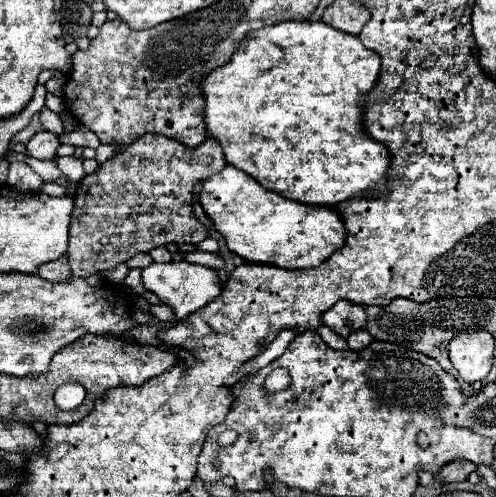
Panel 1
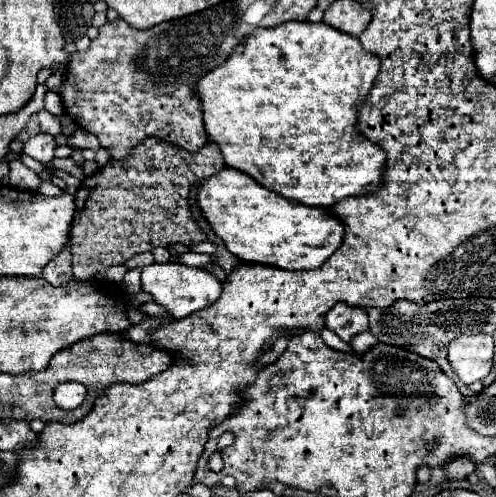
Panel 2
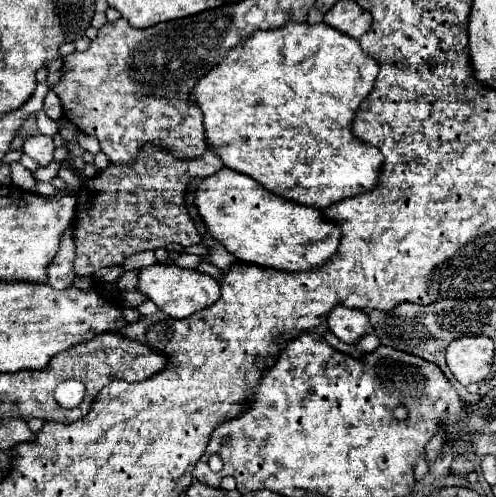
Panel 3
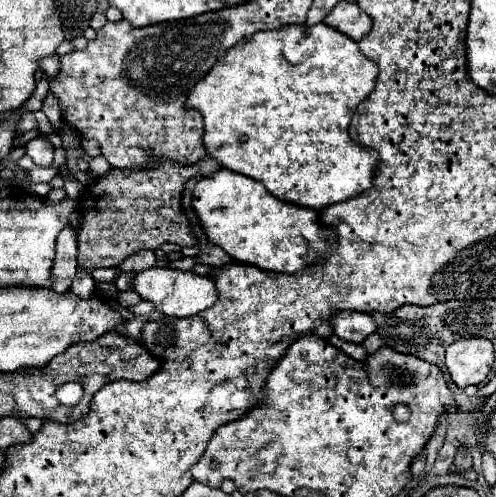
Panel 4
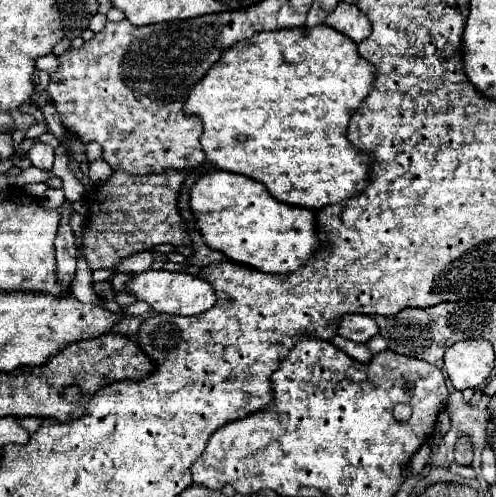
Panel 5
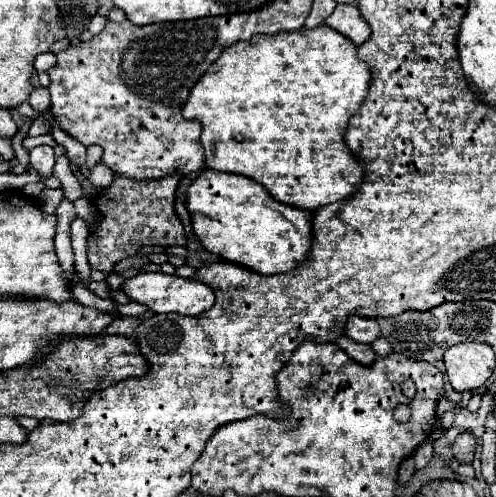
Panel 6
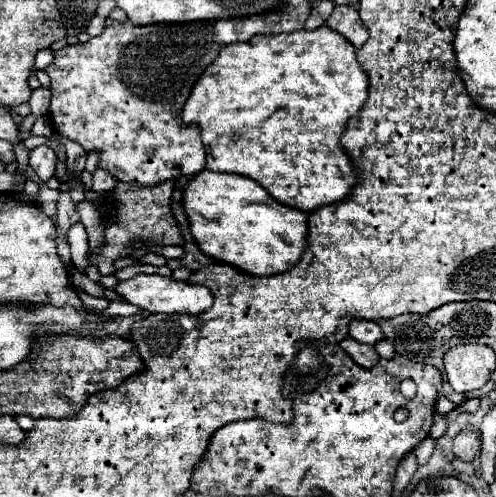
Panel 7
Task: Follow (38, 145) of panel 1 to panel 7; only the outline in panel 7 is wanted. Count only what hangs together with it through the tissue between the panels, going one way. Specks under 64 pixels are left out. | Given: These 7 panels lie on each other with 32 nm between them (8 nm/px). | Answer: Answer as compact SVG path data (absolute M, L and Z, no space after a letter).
M38 146L30 152L30 166L40 176L40 180L48 180L54 176L56 154L50 146Z

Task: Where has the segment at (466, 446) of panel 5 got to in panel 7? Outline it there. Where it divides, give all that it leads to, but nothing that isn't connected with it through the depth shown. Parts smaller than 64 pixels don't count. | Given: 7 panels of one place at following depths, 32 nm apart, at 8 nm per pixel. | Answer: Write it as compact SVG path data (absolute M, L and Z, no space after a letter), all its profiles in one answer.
M466 426L460 430L460 434L454 438L454 446L452 446L452 452L456 458L464 460L464 462L472 462L476 452L480 448L480 436L478 436L478 430L472 428L472 426Z

